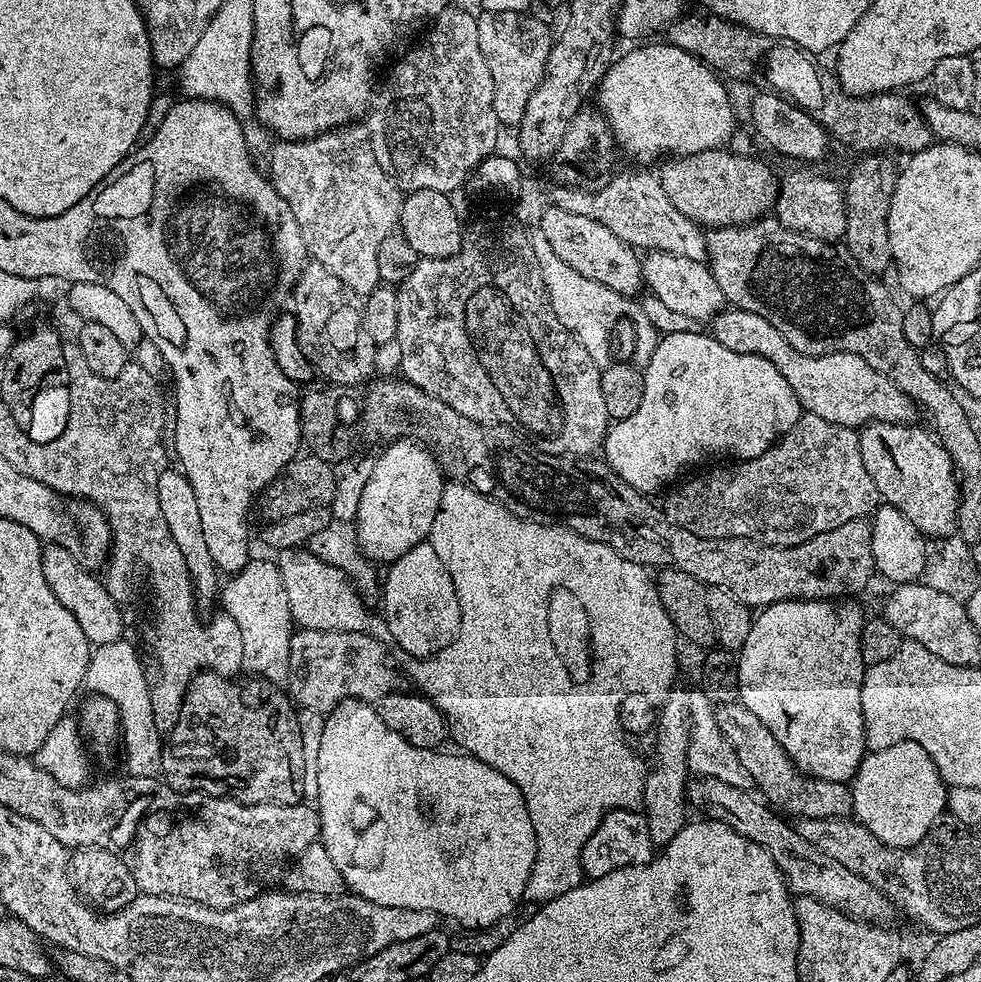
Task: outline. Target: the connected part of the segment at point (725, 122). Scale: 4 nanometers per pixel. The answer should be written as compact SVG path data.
M656 42L641 43L629 47L632 49L625 56L617 55L595 89L595 103L604 119L612 125L615 143L624 144L625 154L633 156L640 166L648 166L651 160L679 158L727 145L736 116L732 113L732 100L724 89L725 81L699 56L691 56L686 50L667 42L652 43Z

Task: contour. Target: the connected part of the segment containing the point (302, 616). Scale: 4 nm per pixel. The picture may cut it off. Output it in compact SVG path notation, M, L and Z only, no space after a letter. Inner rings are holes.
M284 548L276 556L276 563L281 572L282 584L288 597L288 606L292 621L300 628L320 629L327 632L372 632L376 629L376 620L371 616L371 609L355 590L355 585L340 570L308 551L306 548Z

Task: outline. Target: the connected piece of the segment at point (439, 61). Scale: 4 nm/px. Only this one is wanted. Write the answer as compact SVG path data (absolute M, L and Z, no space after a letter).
M457 6L448 7L441 16L431 21L428 33L421 44L416 44L392 69L384 85L375 89L366 113L366 131L372 143L374 158L387 176L395 180L401 193L418 190L438 190L449 194L473 175L474 169L487 156L497 151L502 125L494 114L494 82L478 46L477 19Z

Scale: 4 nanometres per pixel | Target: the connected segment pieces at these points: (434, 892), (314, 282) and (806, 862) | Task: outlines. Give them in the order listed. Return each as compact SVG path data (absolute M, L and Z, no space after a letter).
M365 700L338 702L338 706L334 706L331 712L325 715L322 746L318 750L318 778L314 793L314 807L320 814L318 840L326 846L326 854L330 854L334 866L338 866L338 874L342 874L344 887L351 895L378 902L378 906L398 906L406 910L437 912L445 921L457 920L464 928L492 928L515 910L516 903L524 900L526 882L530 878L530 870L534 870L536 835L530 822L530 810L526 810L526 798L522 798L522 790L518 790L518 786L514 786L514 782L510 782L506 774L494 770L494 766L486 766L473 756L451 756L444 751L419 748L406 742L402 734L390 730L390 726L382 722L375 707Z
M308 262L301 268L304 269L301 272L299 269L295 277L296 289L293 290L292 296L290 292L290 304L292 300L292 308L296 311L296 344L300 347L301 354L316 367L317 374L329 385L360 386L364 384L363 380L371 381L372 371L376 368L378 348L368 339L367 335L362 334L364 332L363 311L357 305L356 308L352 305L353 297L348 289L342 281L334 278L334 274L330 274L330 270L326 270L326 266Z
M692 778L686 787L686 800L692 804L709 820L717 820L730 830L742 834L750 842L762 846L770 858L778 866L778 870L784 876L784 882L788 886L789 893L796 896L809 896L826 906L836 908L853 916L855 920L865 922L888 922L894 913L894 905L866 878L858 878L854 870L846 870L842 862L834 862L830 854L822 854L787 819L780 820L781 813L769 806L755 791L730 786L726 782L718 782L714 778Z

